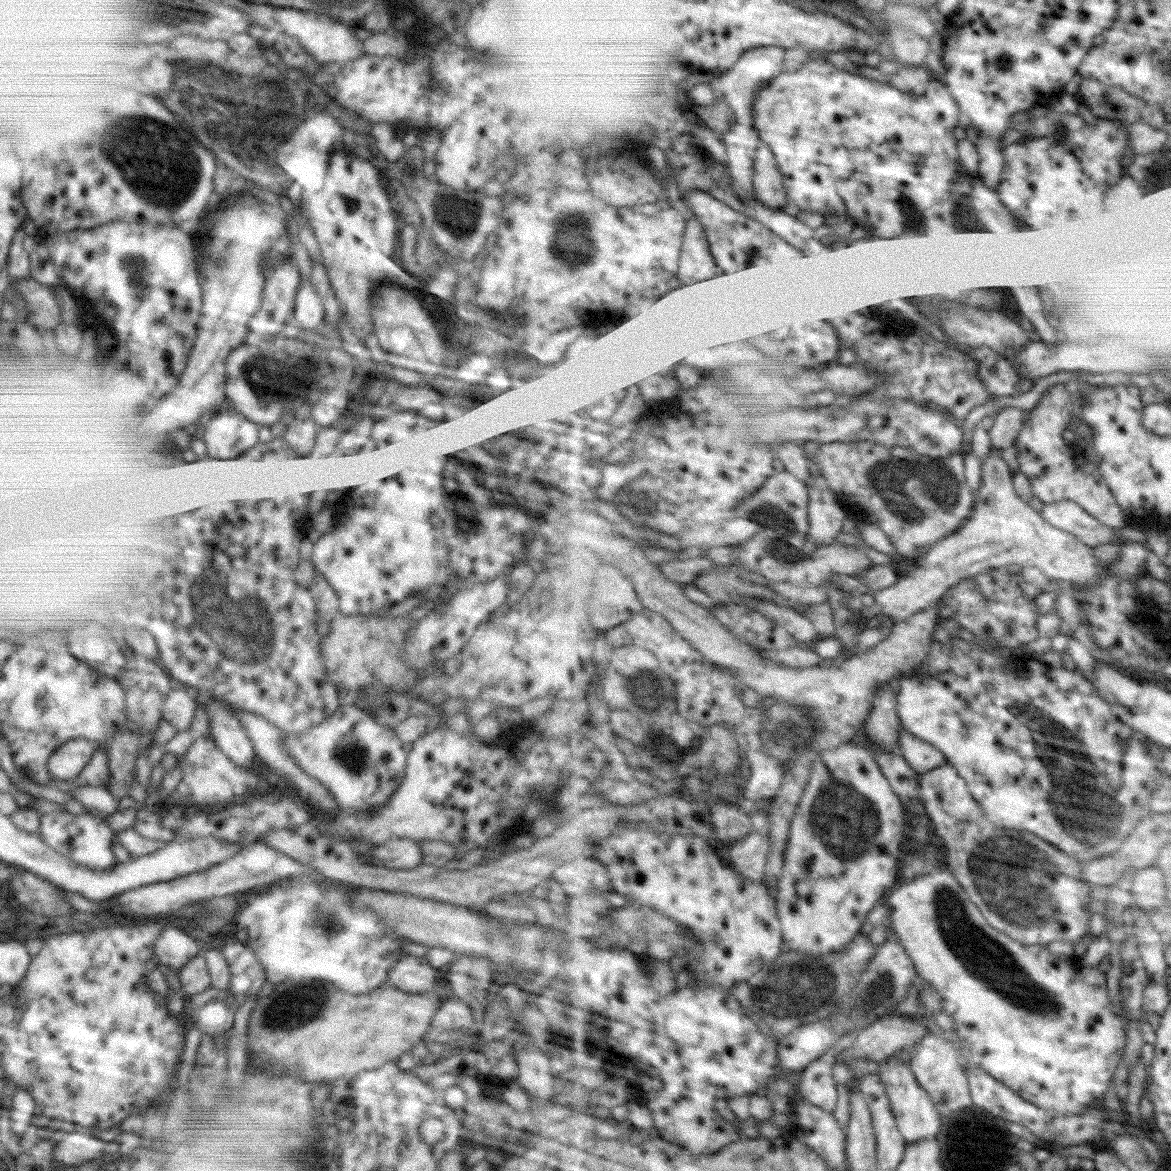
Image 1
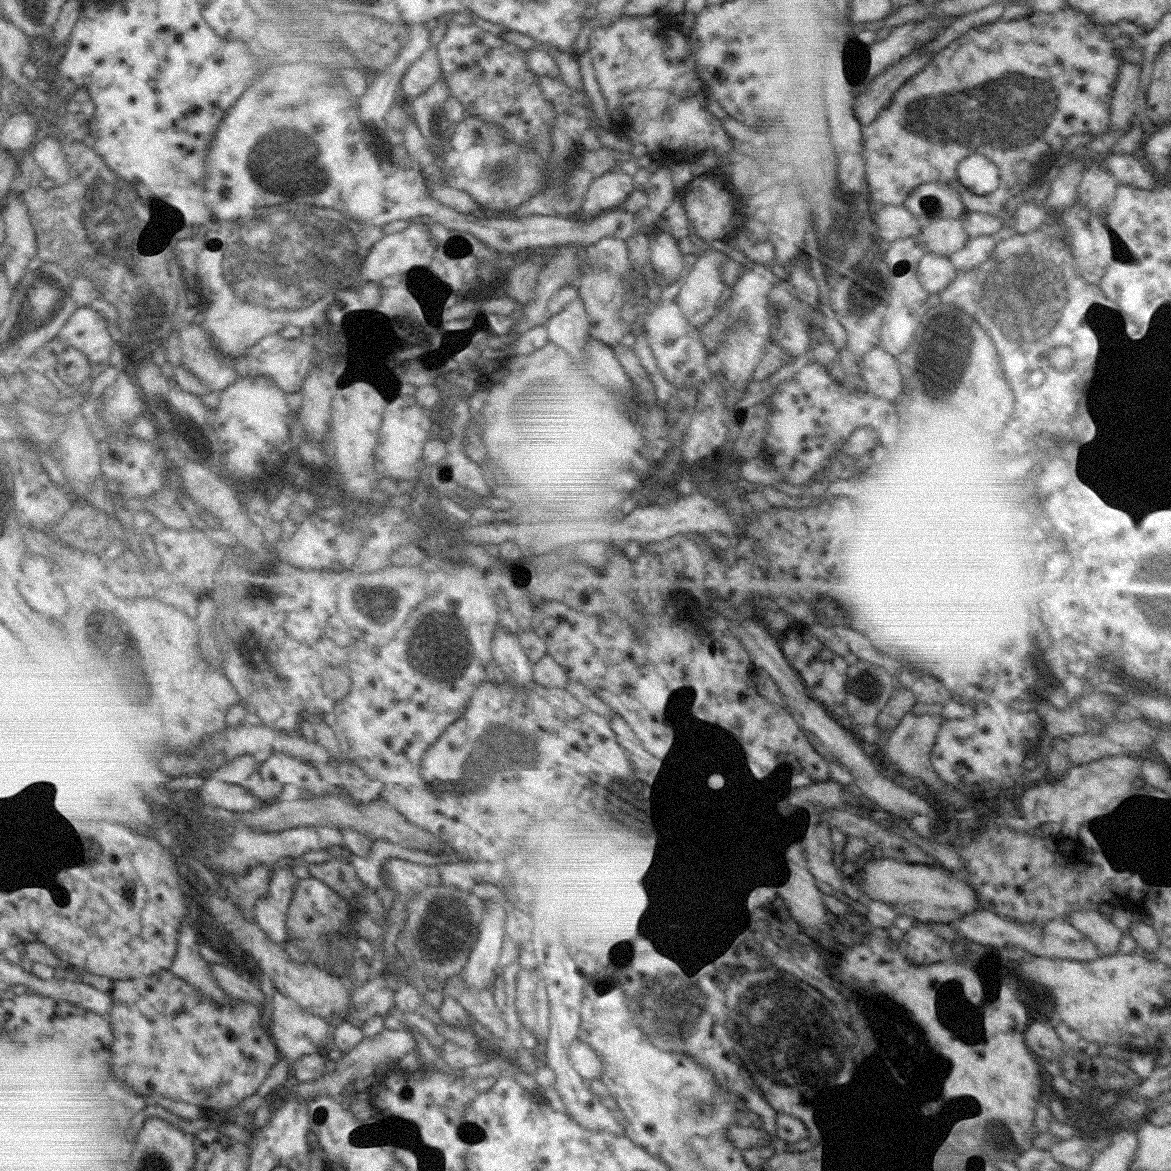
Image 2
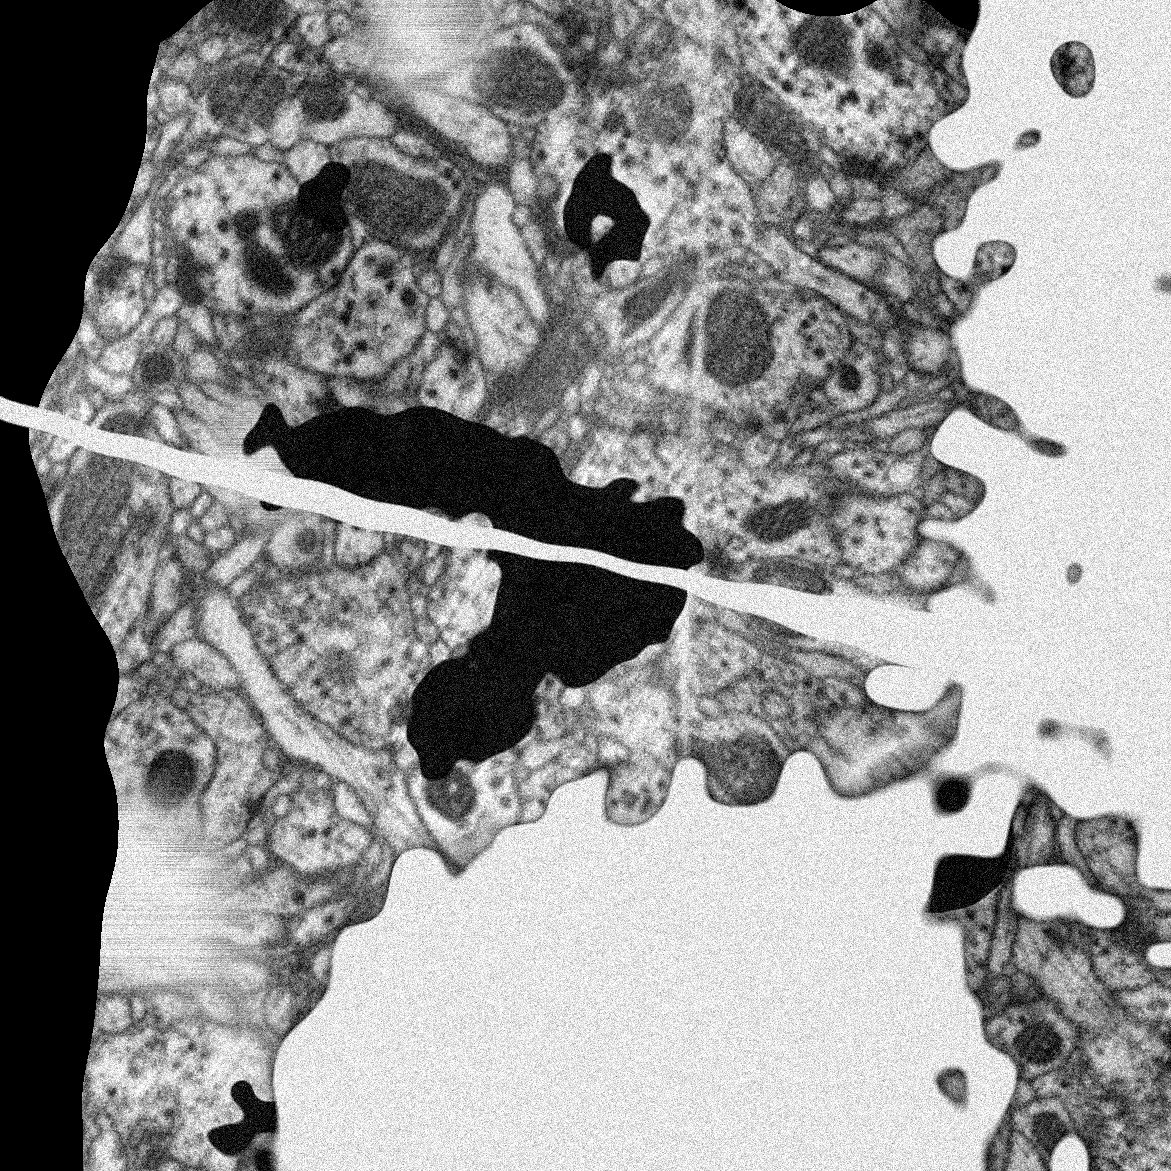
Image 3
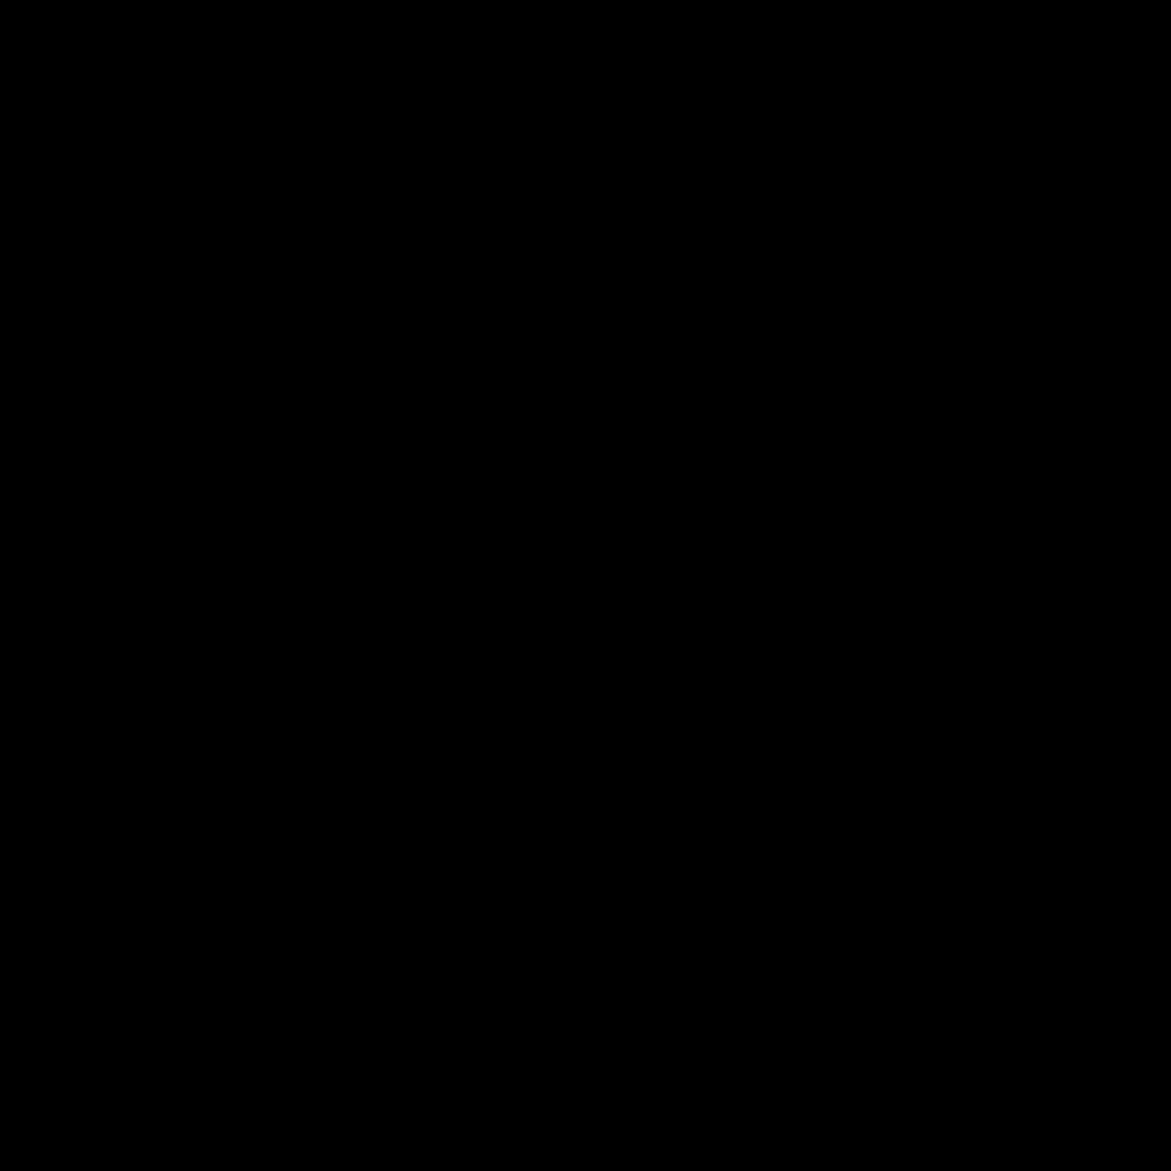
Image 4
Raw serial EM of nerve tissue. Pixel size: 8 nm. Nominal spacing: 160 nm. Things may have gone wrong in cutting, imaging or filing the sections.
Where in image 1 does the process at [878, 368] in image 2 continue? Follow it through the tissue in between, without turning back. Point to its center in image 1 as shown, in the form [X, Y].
[411, 974]

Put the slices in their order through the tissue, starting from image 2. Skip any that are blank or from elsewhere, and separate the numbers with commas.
2, 1, 3

